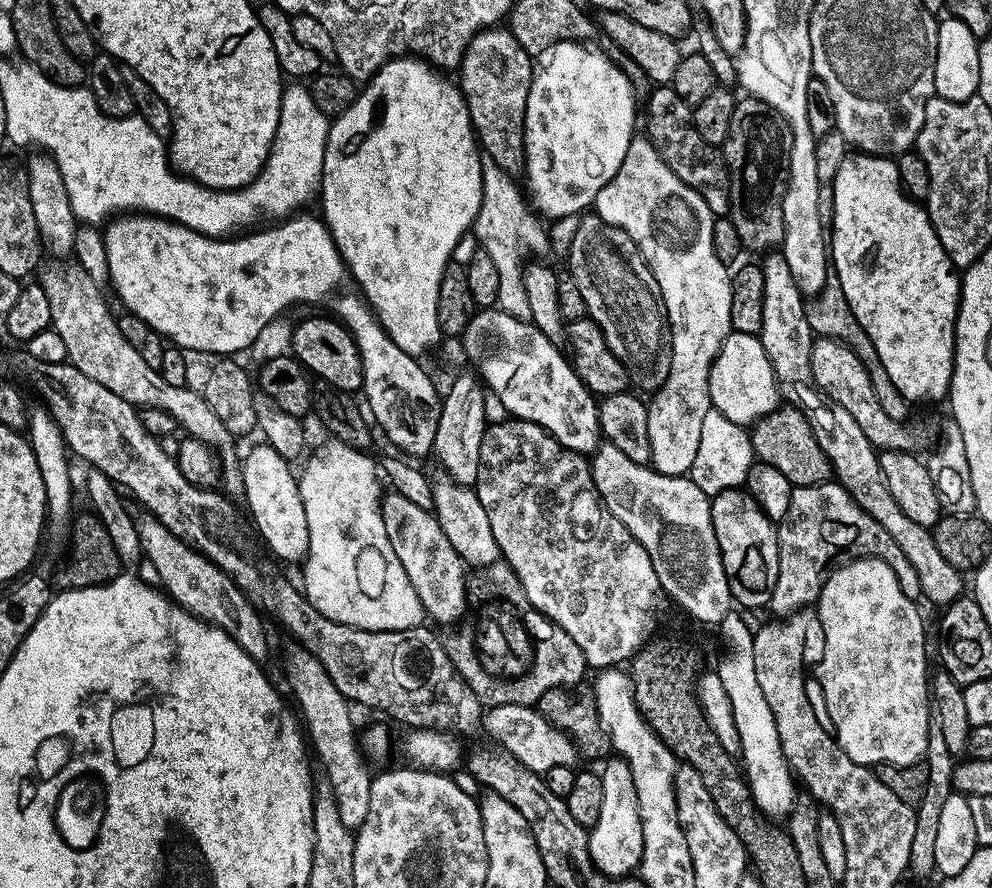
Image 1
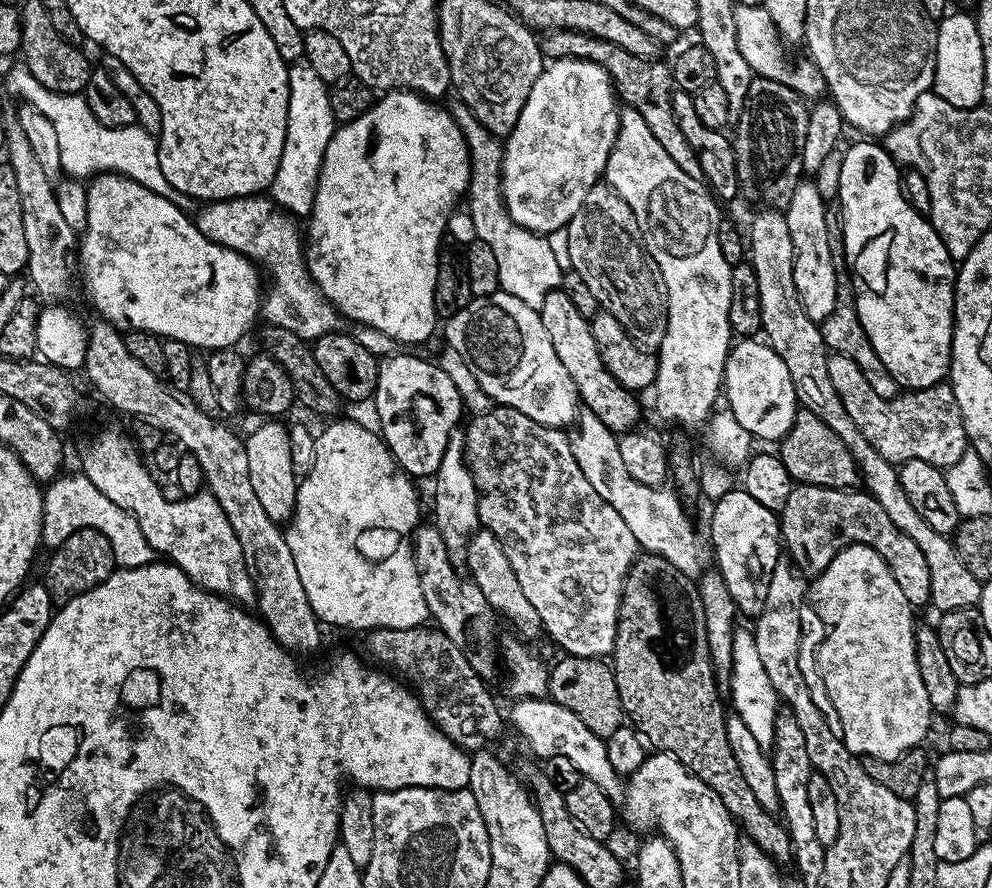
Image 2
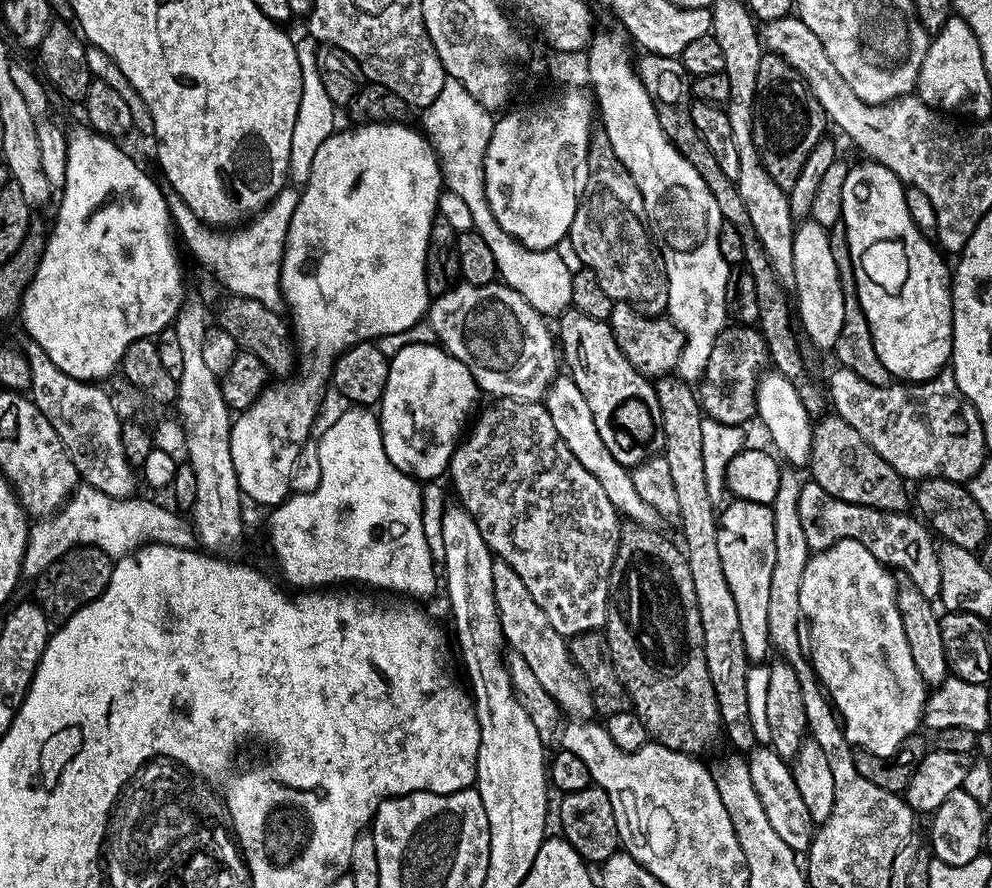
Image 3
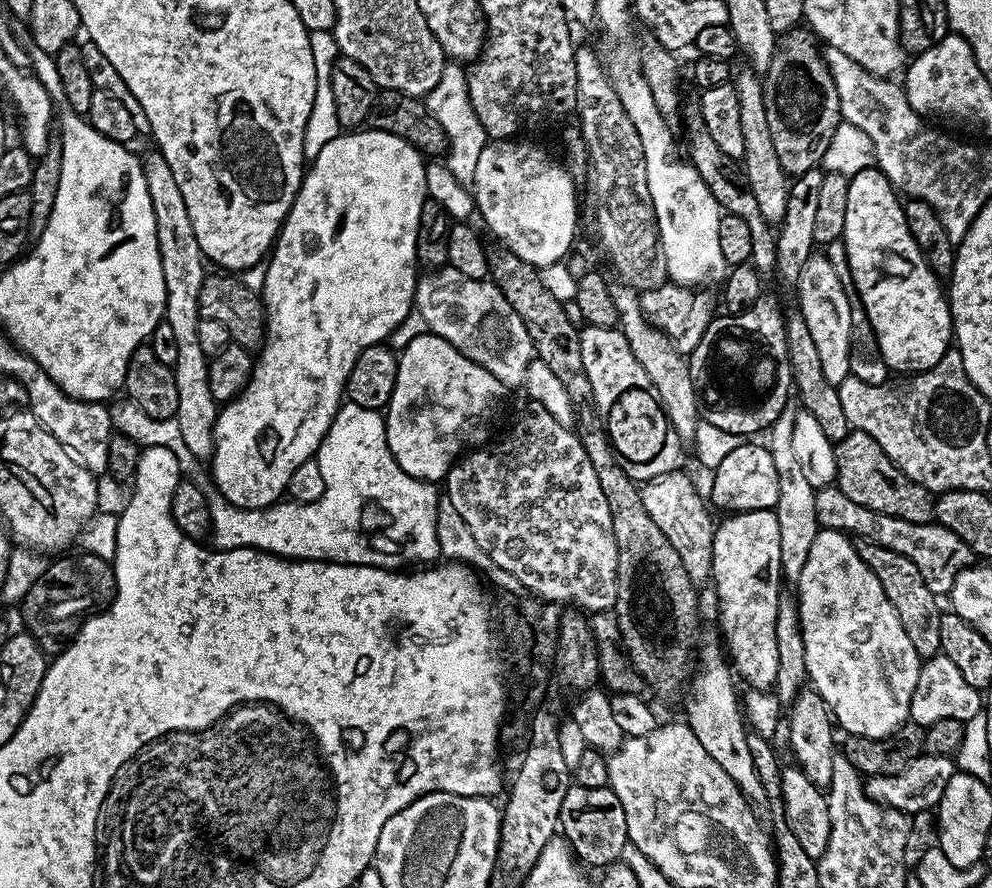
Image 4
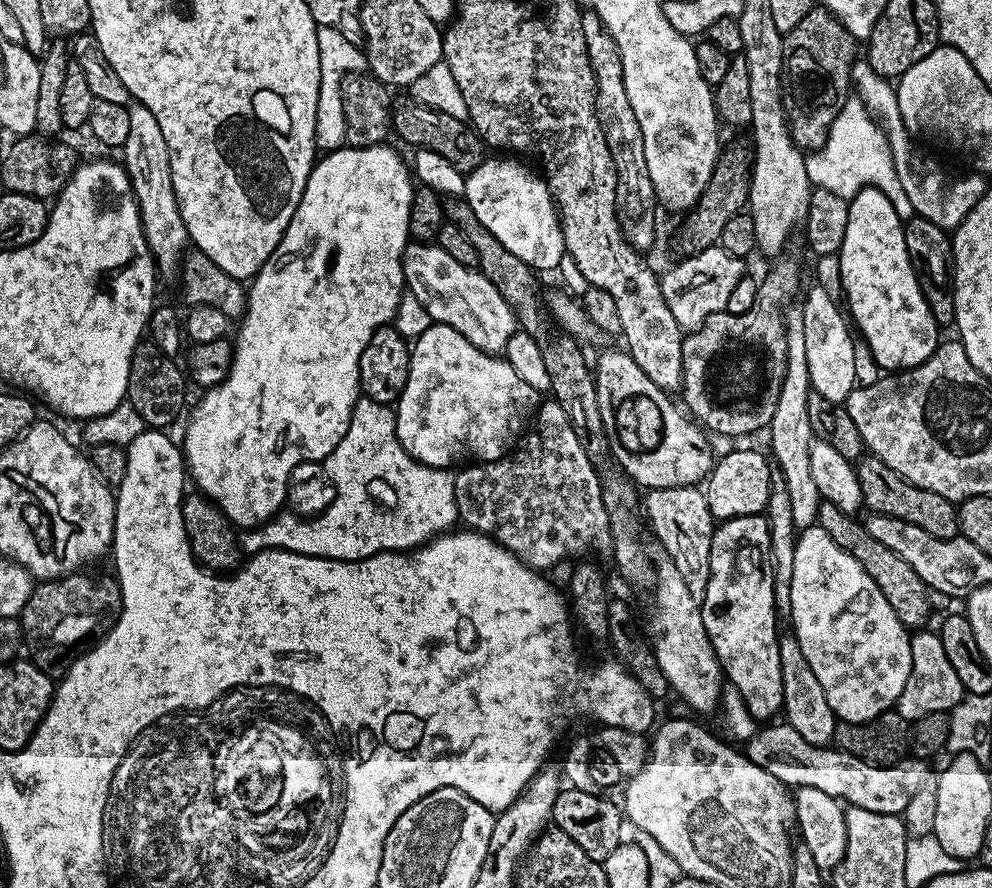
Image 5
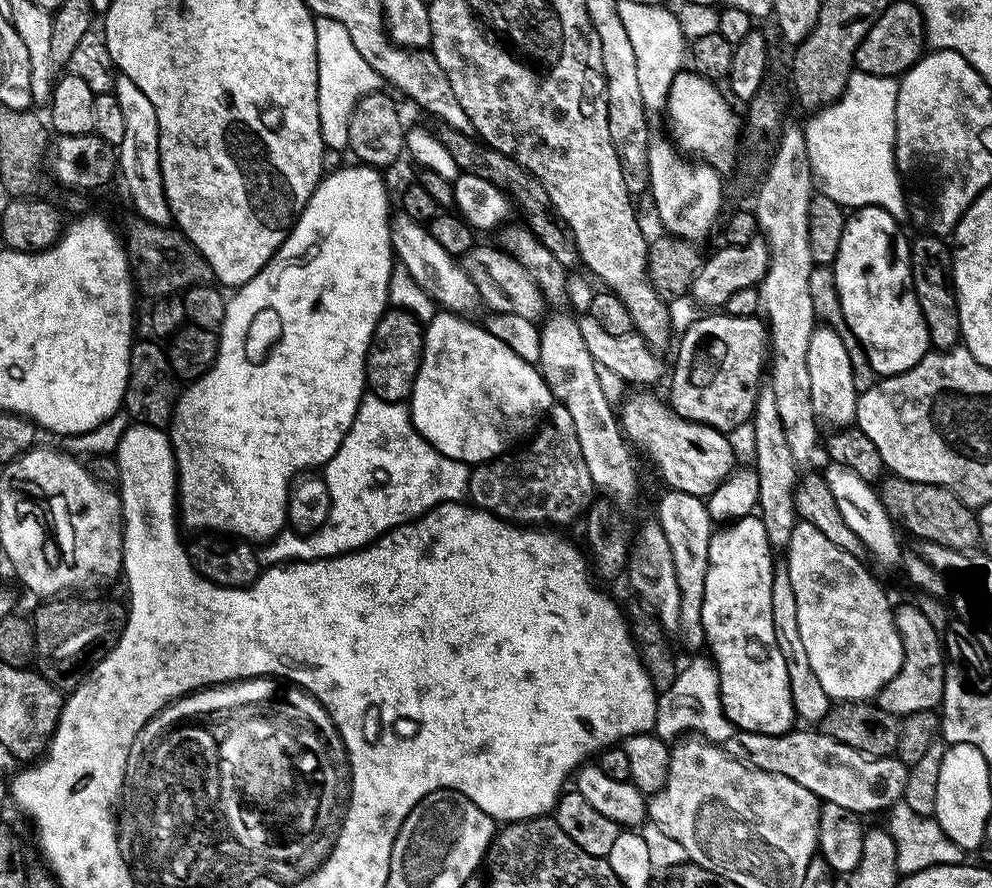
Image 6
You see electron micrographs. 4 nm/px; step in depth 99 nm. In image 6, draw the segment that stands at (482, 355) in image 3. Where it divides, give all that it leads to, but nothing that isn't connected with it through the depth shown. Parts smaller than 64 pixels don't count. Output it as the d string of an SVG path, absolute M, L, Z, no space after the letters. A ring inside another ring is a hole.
M399 211L391 218L391 244L395 259L412 278L436 301L441 309L457 314L472 314L481 303L474 282L464 273L463 267L429 234L425 225L414 222L405 212Z

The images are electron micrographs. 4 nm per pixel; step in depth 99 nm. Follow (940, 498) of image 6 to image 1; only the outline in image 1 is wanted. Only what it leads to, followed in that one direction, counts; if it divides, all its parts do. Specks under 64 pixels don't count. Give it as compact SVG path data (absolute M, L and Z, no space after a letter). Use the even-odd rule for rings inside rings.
M779 406L751 425L750 433L755 459L786 474L788 481L795 487L805 488L833 479L832 461L828 460L822 446L818 446L818 438L814 438L814 430L802 409L795 406Z

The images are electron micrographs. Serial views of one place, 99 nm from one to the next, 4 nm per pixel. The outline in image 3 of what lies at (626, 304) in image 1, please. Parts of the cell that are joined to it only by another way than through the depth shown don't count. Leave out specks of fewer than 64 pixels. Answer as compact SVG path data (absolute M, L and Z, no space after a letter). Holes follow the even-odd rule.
M603 130L588 145L588 181L567 237L573 240L584 267L594 270L602 290L614 302L626 302L653 318L667 313L668 279L646 223L642 194L628 169L618 162Z

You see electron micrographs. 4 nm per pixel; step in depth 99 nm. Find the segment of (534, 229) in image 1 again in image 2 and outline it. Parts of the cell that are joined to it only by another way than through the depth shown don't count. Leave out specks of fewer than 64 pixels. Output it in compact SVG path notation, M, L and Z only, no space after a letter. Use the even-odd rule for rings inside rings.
M459 100L453 104L450 111L456 125L463 132L472 164L466 193L466 210L473 219L477 239L486 242L486 246L493 251L494 258L497 259L501 291L521 298L526 306L539 311L546 295L557 291L563 285L564 272L557 265L547 237L518 226L506 210L500 178L501 160L504 157L503 143L477 122L466 105Z

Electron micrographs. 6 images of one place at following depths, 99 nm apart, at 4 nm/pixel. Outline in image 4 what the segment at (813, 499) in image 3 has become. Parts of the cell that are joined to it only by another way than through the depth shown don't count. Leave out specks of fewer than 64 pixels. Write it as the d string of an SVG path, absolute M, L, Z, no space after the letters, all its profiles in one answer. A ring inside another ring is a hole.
M838 487L819 489L816 493L814 510L816 523L820 528L833 528L856 538L873 540L878 546L886 546L886 550L894 550L910 558L910 562L918 566L926 586L930 586L935 596L949 595L956 575L964 568L973 567L974 555L970 546L955 532L946 530L935 522L930 524L902 522L902 518L890 518L886 514L866 510L866 506L858 506L858 502L850 502L850 498L846 498L846 494L842 494L842 490Z

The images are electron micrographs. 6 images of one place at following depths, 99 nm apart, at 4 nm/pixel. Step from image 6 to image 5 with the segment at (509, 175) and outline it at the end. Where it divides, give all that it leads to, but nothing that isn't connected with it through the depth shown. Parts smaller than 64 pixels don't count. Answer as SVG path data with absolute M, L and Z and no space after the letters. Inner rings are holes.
M415 98L407 99L397 99L392 105L392 132L395 135L398 134L406 143L413 144L413 149L434 150L446 162L449 162L454 170L458 170L459 173L465 176L484 163L486 146L465 121L456 119L444 111L430 108L427 104L421 104Z

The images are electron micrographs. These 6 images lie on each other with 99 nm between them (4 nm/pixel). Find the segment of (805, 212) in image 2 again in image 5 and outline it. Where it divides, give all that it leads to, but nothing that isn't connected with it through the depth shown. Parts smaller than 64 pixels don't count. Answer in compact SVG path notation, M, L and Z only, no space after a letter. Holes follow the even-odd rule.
M812 286L804 300L802 311L806 334L806 366L810 370L812 391L822 394L822 398L830 402L844 404L852 389L857 387L857 382L854 374L854 332L842 308L840 313L839 307L841 305L838 301L830 298L826 290Z

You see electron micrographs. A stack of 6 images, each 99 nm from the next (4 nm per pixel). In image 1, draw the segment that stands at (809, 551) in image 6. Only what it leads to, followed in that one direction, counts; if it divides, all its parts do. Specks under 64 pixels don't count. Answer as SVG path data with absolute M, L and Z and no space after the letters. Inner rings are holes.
M862 556L831 572L814 605L820 615L818 628L824 631L824 657L814 668L814 680L816 672L824 699L823 715L842 750L859 764L906 766L924 760L930 719L930 667L924 645L924 620L916 607L917 601L902 594L894 570L876 556Z

